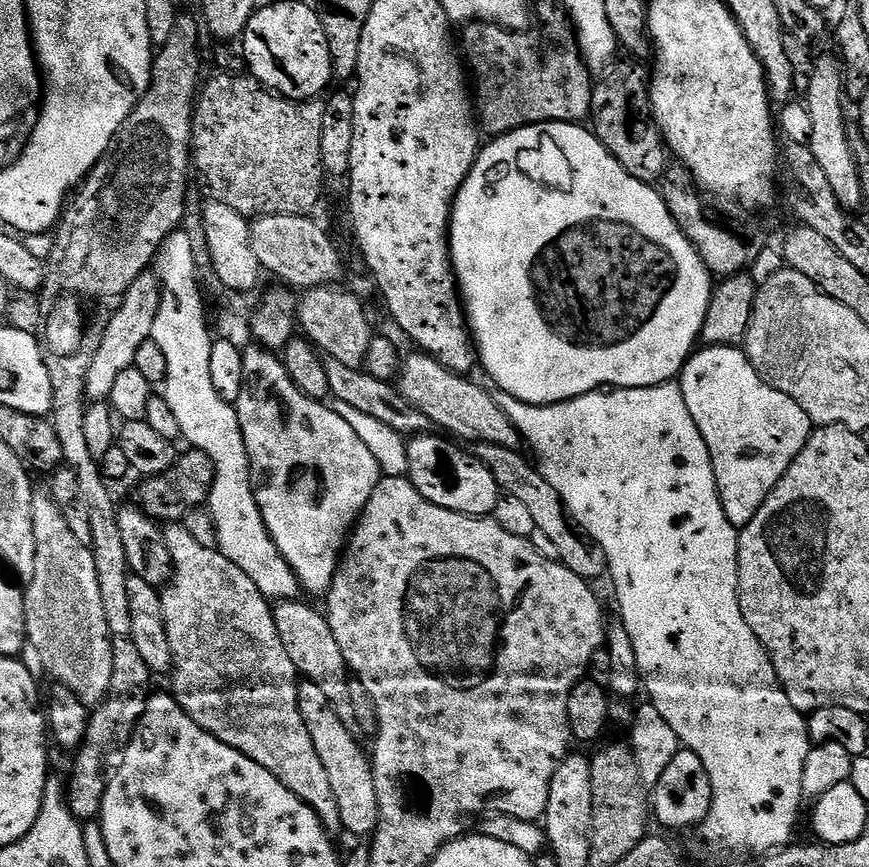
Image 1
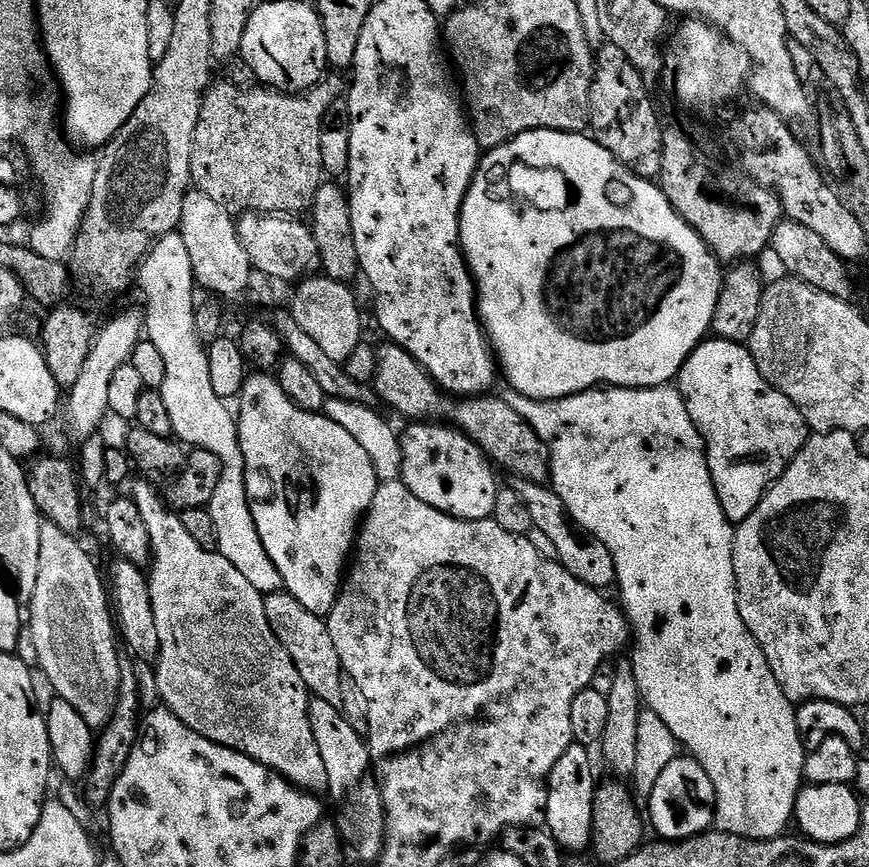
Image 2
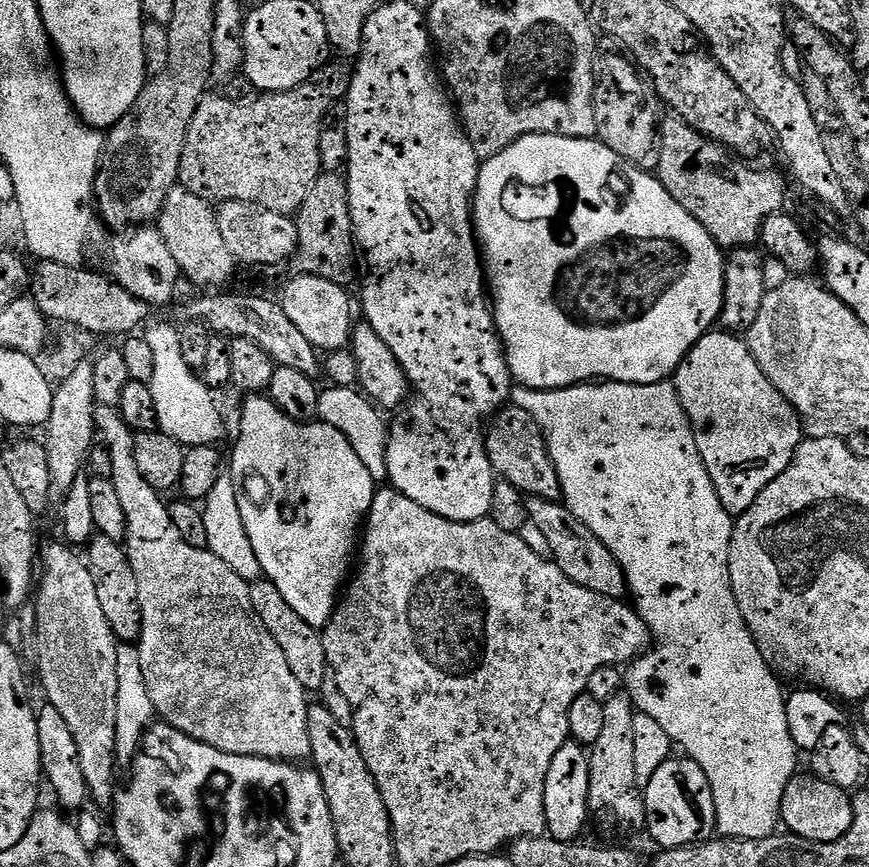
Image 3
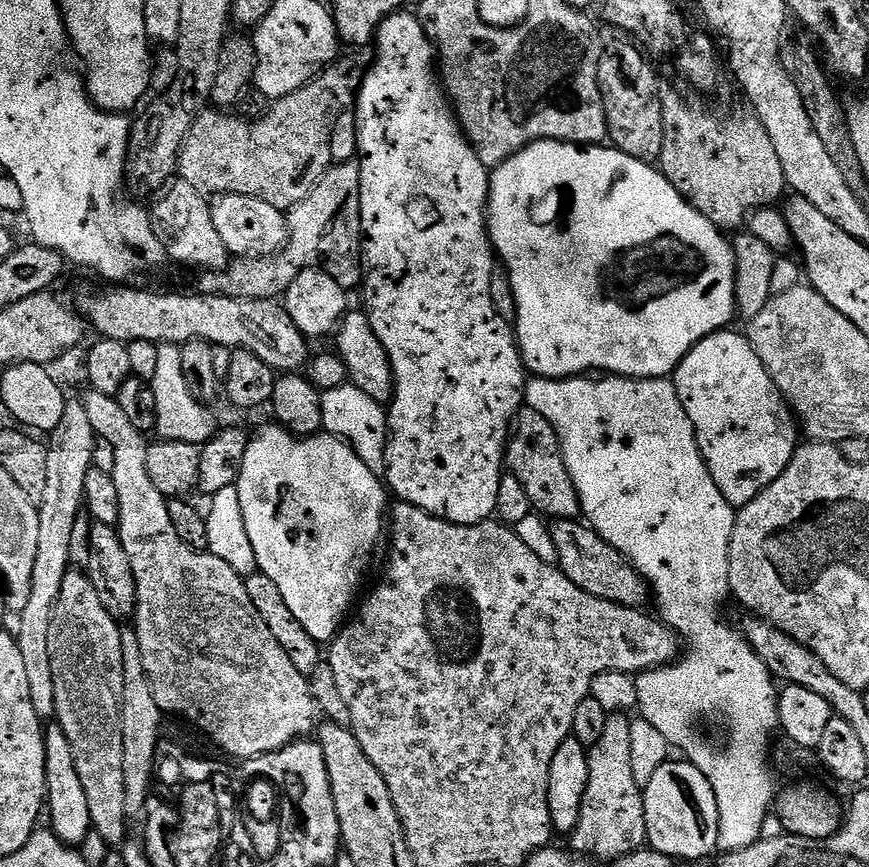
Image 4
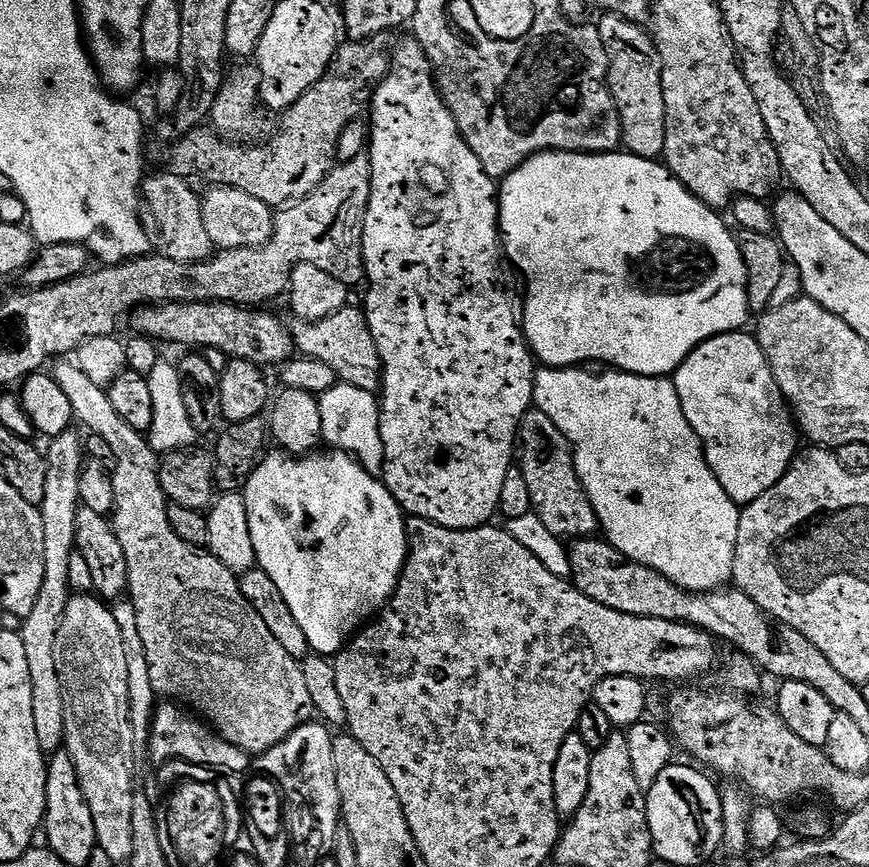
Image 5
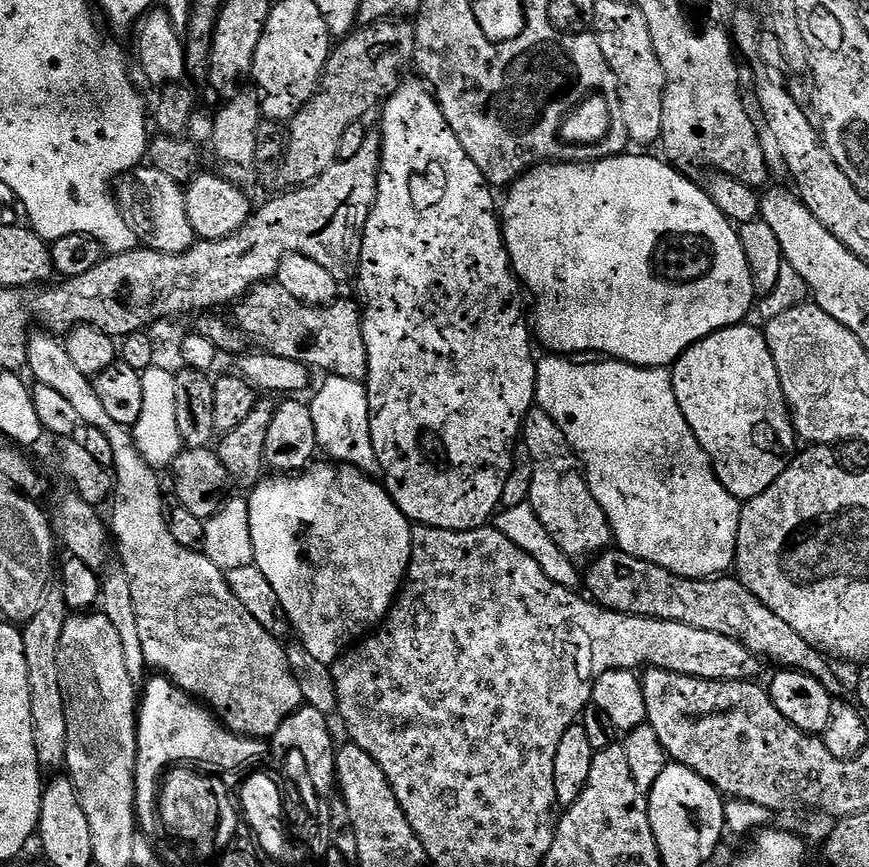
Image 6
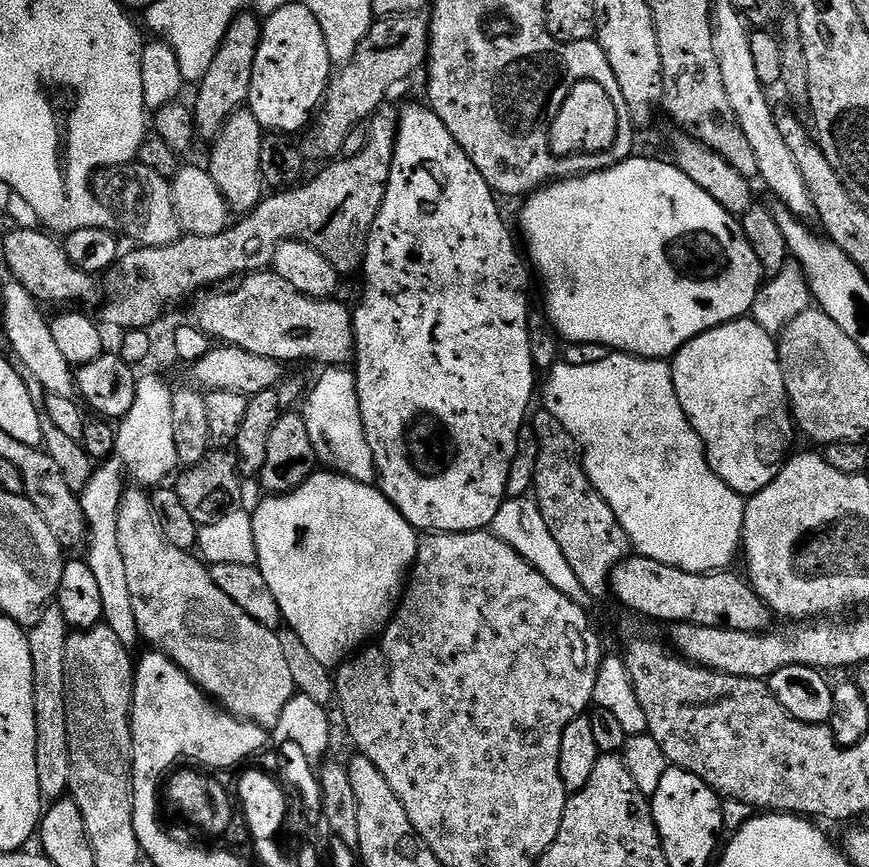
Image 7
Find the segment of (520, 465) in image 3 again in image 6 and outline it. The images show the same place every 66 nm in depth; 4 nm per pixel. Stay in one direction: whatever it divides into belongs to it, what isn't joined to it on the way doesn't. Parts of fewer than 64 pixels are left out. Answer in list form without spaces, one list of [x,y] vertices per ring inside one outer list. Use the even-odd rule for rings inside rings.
[[[532,407],[524,420],[522,444],[531,454],[534,465],[528,503],[538,522],[546,526],[546,534],[550,534],[556,545],[573,558],[592,558],[605,551],[614,540],[612,527],[590,490],[579,456],[570,446],[566,434],[562,434],[558,422],[554,422],[546,410]]]

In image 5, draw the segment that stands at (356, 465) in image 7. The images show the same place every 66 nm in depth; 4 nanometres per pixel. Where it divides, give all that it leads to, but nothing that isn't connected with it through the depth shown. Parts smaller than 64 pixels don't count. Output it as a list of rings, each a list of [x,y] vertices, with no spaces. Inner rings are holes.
[[[338,382],[330,390],[323,392],[318,399],[320,401],[320,413],[322,414],[323,443],[329,449],[353,456],[371,476],[379,477],[384,470],[384,447],[380,433],[380,401],[377,393],[358,390],[358,386]]]

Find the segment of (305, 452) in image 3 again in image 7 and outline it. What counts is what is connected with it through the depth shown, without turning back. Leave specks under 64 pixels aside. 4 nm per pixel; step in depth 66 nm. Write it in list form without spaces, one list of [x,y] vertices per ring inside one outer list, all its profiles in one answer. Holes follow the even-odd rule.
[[[331,470],[313,472],[312,476],[305,480],[302,486],[298,486],[292,492],[268,494],[263,498],[265,500],[257,506],[256,512],[251,513],[252,525],[254,526],[256,564],[260,569],[262,578],[266,578],[266,586],[270,586],[270,594],[274,594],[274,598],[278,602],[283,623],[291,628],[295,634],[298,634],[299,638],[302,638],[303,645],[310,650],[310,654],[314,654],[322,662],[322,666],[331,670],[335,669],[357,650],[363,649],[373,638],[379,637],[380,633],[392,621],[402,599],[402,589],[406,584],[405,573],[416,563],[417,529],[413,528],[412,523],[386,499],[379,487],[363,484],[354,478],[341,476],[339,472]]]

